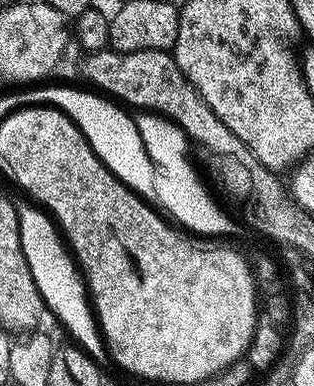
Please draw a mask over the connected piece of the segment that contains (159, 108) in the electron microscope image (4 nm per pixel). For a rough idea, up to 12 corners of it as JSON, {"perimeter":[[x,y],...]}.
{"perimeter":[[168,51],[83,56],[94,89],[169,119],[222,159],[248,147]]}

